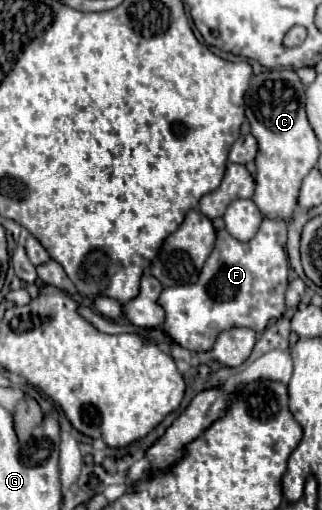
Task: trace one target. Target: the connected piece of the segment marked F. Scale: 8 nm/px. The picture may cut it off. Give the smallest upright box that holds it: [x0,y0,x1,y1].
[158,218,288,352]

